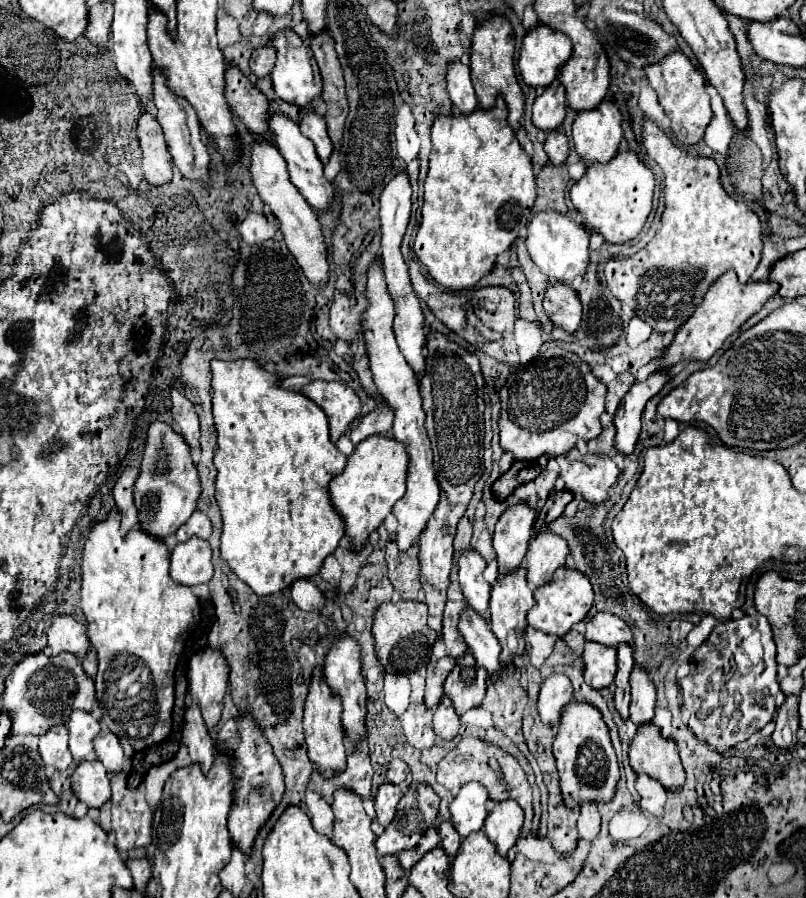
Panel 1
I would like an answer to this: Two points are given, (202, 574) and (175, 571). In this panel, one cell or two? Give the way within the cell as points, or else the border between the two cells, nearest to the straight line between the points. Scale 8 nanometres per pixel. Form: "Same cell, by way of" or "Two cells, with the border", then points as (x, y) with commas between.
Same cell, by way of (202, 576)

